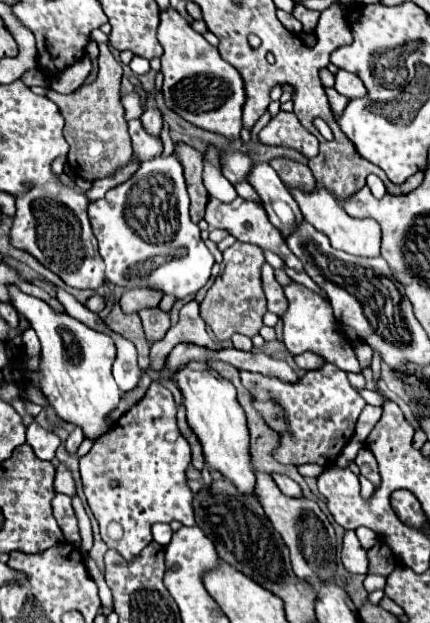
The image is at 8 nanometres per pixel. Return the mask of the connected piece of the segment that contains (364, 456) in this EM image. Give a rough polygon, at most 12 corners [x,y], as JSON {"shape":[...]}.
{"shape":[[366,446],[360,448],[356,464],[360,474],[378,486],[376,458]]}

